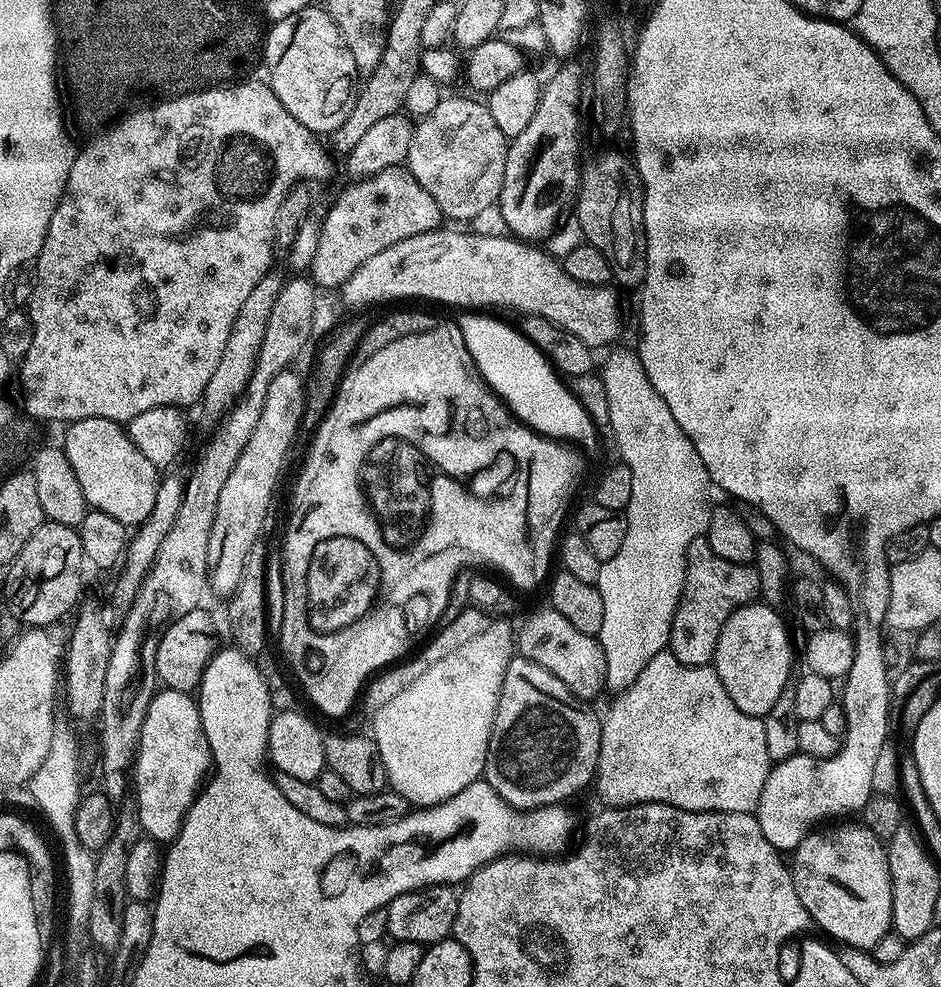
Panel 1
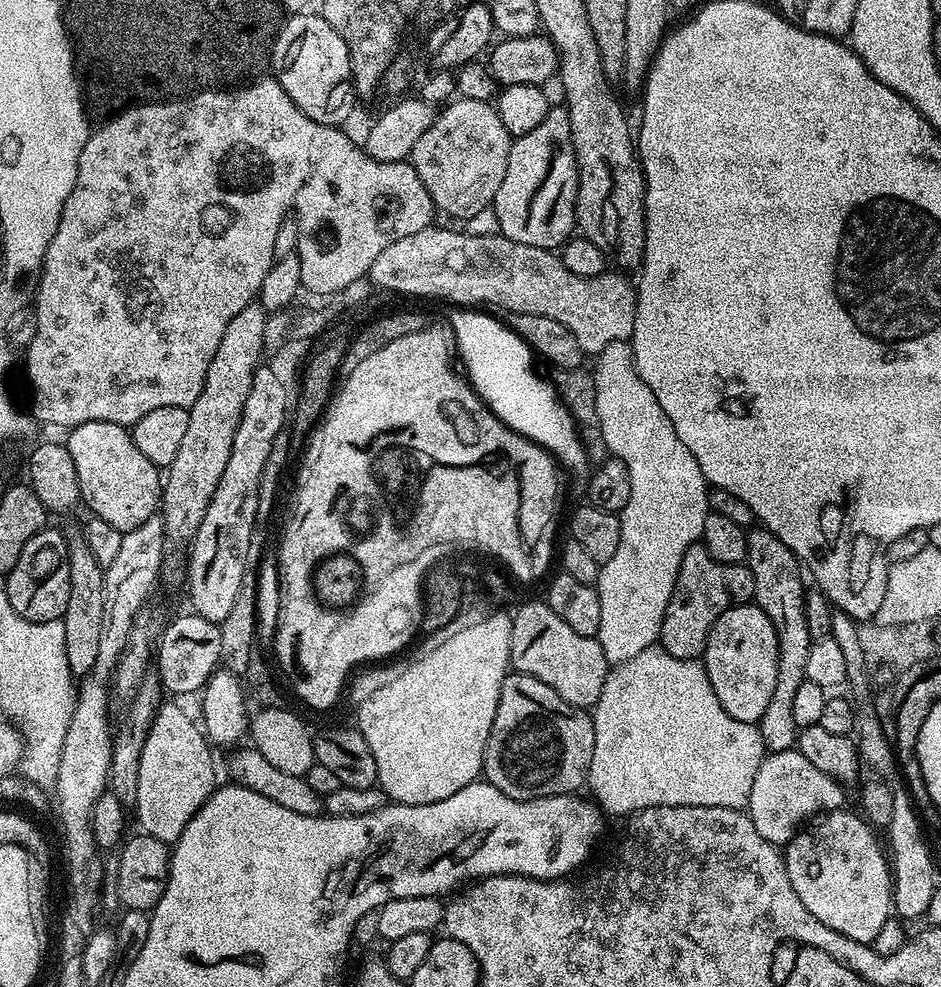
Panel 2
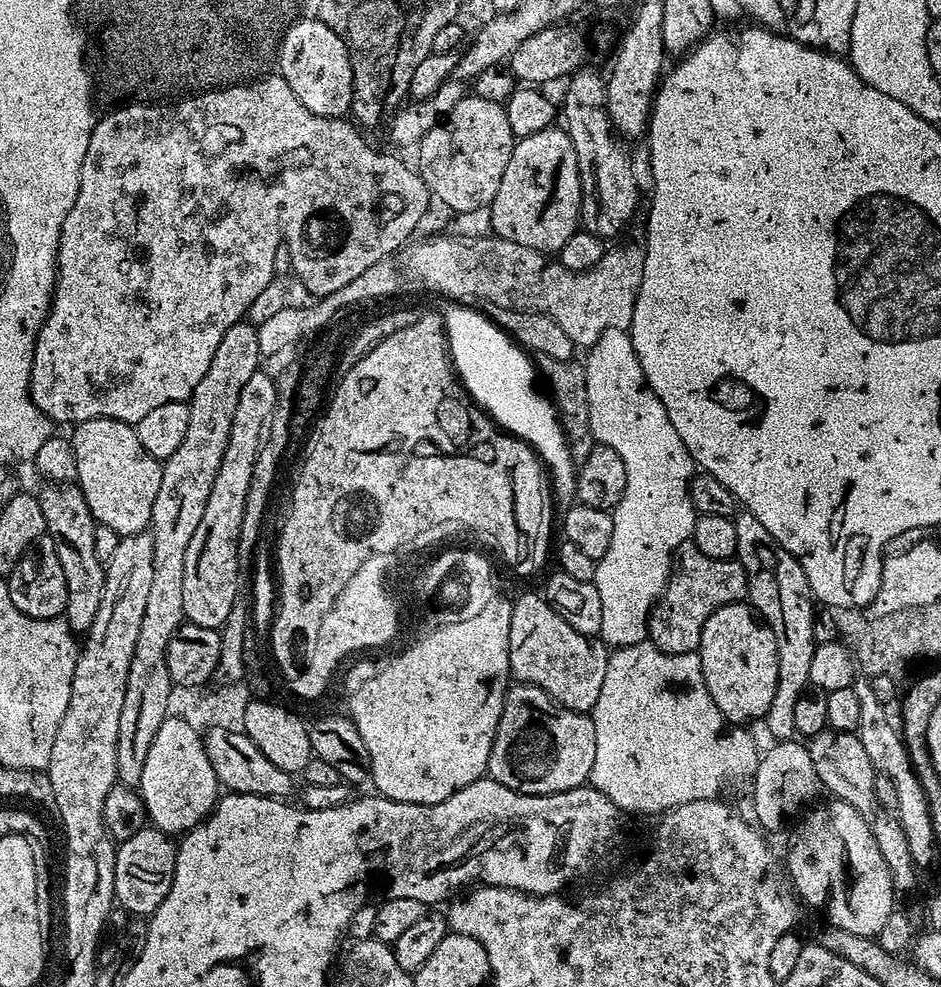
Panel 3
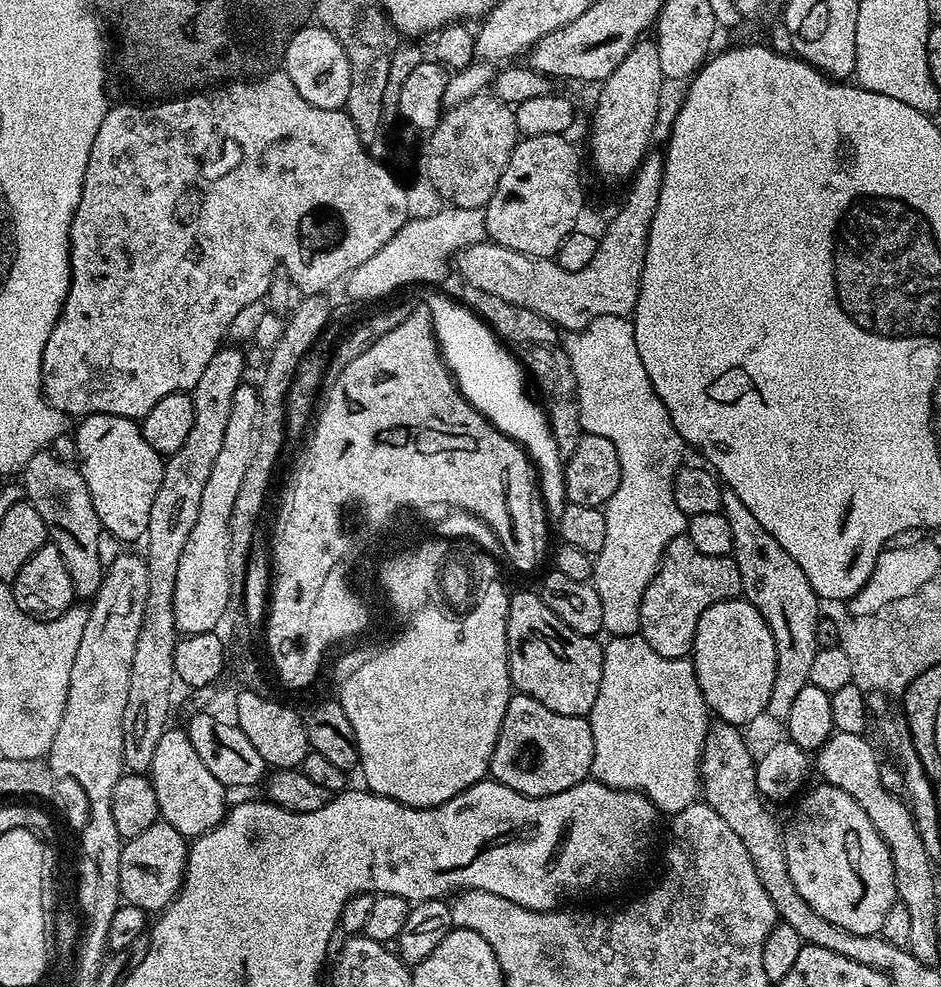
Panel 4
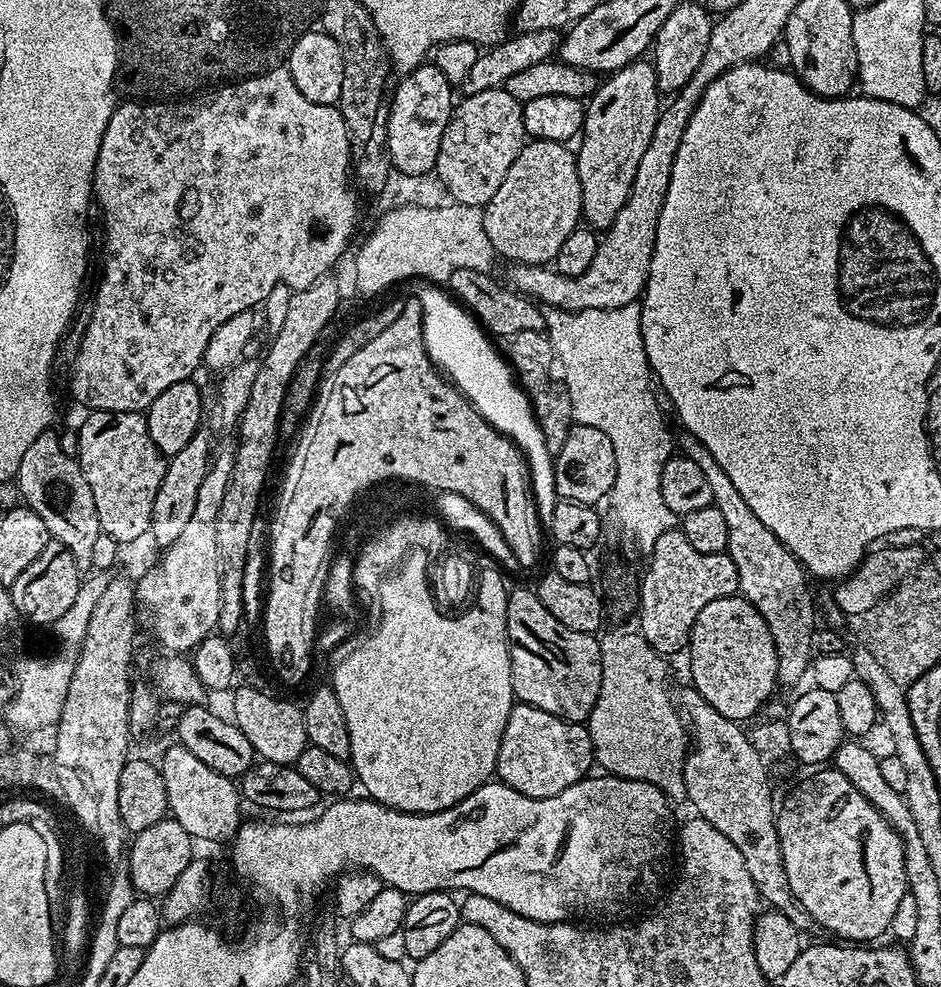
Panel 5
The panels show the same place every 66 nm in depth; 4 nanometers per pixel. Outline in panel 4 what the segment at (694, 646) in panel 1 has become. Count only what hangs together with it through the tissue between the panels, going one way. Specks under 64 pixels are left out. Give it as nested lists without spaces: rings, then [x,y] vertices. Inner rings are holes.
[[[685,534],[674,538],[666,546],[664,556],[660,560],[660,569],[654,574],[650,586],[646,588],[646,594],[640,603],[640,630],[639,634],[650,644],[651,649],[662,654],[662,658],[671,660],[683,660],[692,651],[692,643],[698,630],[698,618],[710,606],[714,606],[723,600],[739,597],[742,592],[742,578],[738,574],[738,566],[731,556],[711,556],[702,554],[697,550],[694,542]]]

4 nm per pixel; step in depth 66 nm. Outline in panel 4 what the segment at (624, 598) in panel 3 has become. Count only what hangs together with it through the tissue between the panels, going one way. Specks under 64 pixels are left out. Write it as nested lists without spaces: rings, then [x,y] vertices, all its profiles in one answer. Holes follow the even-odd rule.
[[[603,316],[602,318],[594,318],[594,322],[590,322],[587,328],[584,328],[580,332],[568,332],[565,337],[565,353],[563,352],[563,355],[576,375],[576,401],[580,407],[580,421],[584,427],[584,432],[587,434],[598,434],[602,438],[610,438],[610,442],[614,442],[614,450],[618,450],[618,462],[620,463],[618,490],[614,490],[614,494],[608,499],[607,504],[602,509],[606,518],[606,542],[602,546],[602,550],[595,553],[590,583],[598,590],[598,598],[602,598],[604,632],[609,637],[634,635],[639,633],[640,630],[640,603],[646,594],[646,588],[650,586],[650,582],[654,578],[654,574],[660,569],[660,560],[664,556],[666,546],[674,538],[685,535],[688,526],[688,517],[684,515],[682,510],[678,510],[678,502],[674,502],[674,478],[676,477],[676,471],[685,463],[684,451],[686,451],[686,445],[684,439],[678,434],[678,430],[672,426],[670,414],[666,410],[666,406],[658,398],[658,394],[646,374],[646,366],[642,366],[642,358],[638,358],[638,346],[634,338],[632,320],[628,316]]]

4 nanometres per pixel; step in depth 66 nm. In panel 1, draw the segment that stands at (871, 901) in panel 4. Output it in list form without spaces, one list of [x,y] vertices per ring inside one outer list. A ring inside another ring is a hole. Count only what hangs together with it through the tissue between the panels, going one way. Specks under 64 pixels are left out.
[[[840,822],[837,828],[828,828],[825,832],[821,830],[813,830],[805,836],[804,841],[797,846],[790,856],[790,867],[792,869],[792,881],[798,890],[798,898],[802,898],[802,906],[806,906],[806,910],[812,916],[813,925],[818,929],[821,928],[825,932],[825,937],[833,936],[836,940],[841,940],[844,944],[849,944],[852,948],[864,948],[870,950],[878,942],[878,938],[882,938],[882,934],[886,934],[892,928],[892,910],[891,910],[891,876],[890,870],[887,868],[887,854],[885,852],[885,841],[881,840],[879,836],[865,828],[863,823],[856,822],[856,824],[844,824],[848,822]]]

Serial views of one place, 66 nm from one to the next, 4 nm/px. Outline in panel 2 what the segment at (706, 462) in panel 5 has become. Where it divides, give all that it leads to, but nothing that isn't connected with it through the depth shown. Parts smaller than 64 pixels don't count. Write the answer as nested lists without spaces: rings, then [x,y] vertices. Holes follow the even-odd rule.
[[[756,526],[748,532],[746,538],[747,566],[754,578],[754,603],[763,610],[766,618],[774,626],[774,634],[778,638],[778,678],[774,682],[774,695],[758,727],[762,734],[762,742],[768,752],[790,752],[797,747],[798,729],[794,722],[794,694],[798,686],[807,680],[806,662],[809,661],[813,643],[810,630],[806,626],[806,606],[804,594],[806,585],[800,577],[802,565],[796,555],[787,548],[773,532],[763,526]]]

